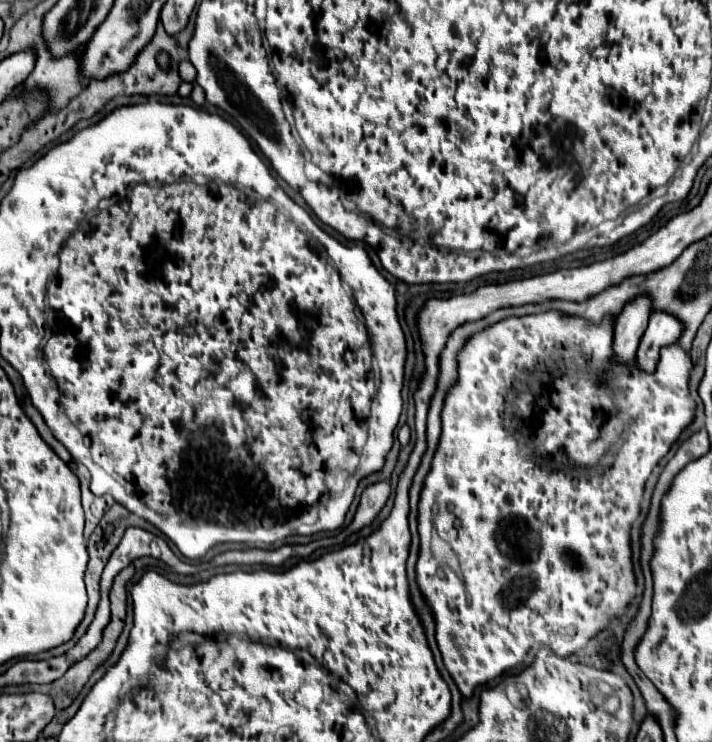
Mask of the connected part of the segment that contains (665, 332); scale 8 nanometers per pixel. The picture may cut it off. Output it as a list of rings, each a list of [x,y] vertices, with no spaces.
[[[655,310],[649,320],[649,328],[641,338],[641,346],[637,350],[637,366],[645,372],[653,372],[659,350],[663,346],[679,342],[685,326],[675,314],[667,314],[665,310]]]

